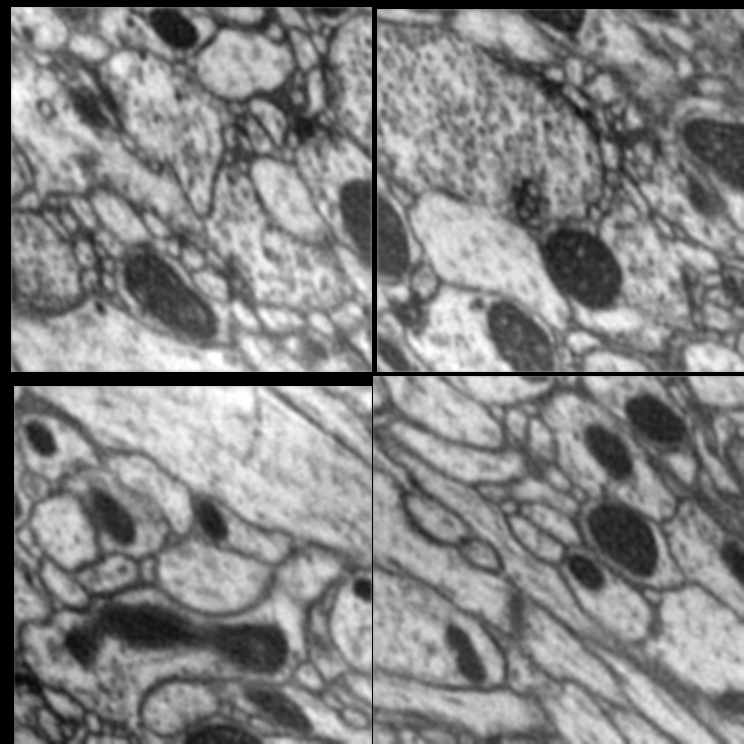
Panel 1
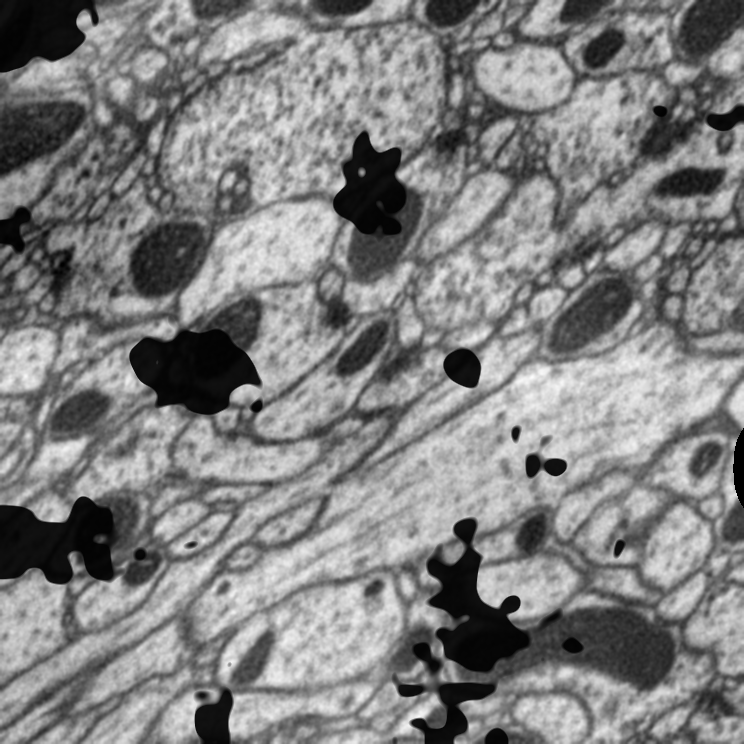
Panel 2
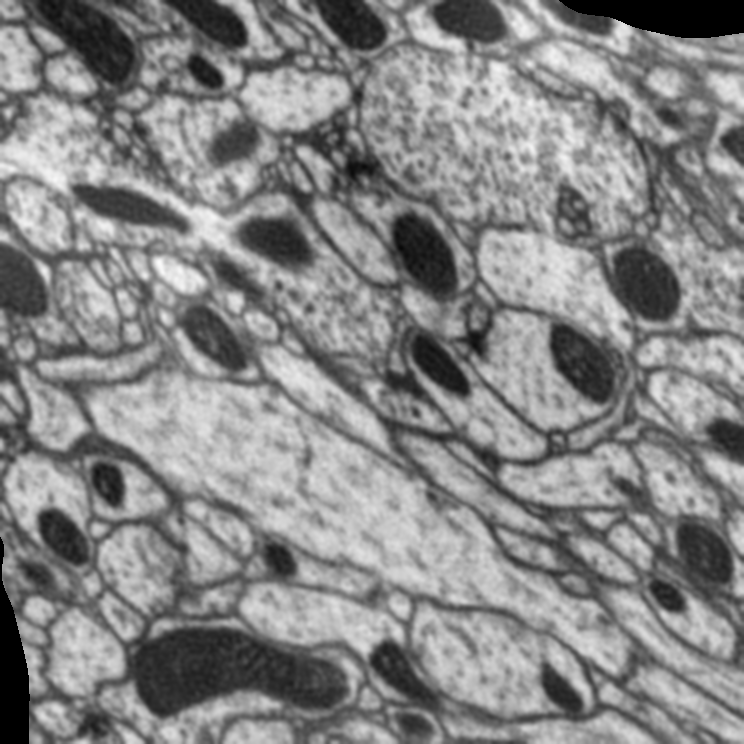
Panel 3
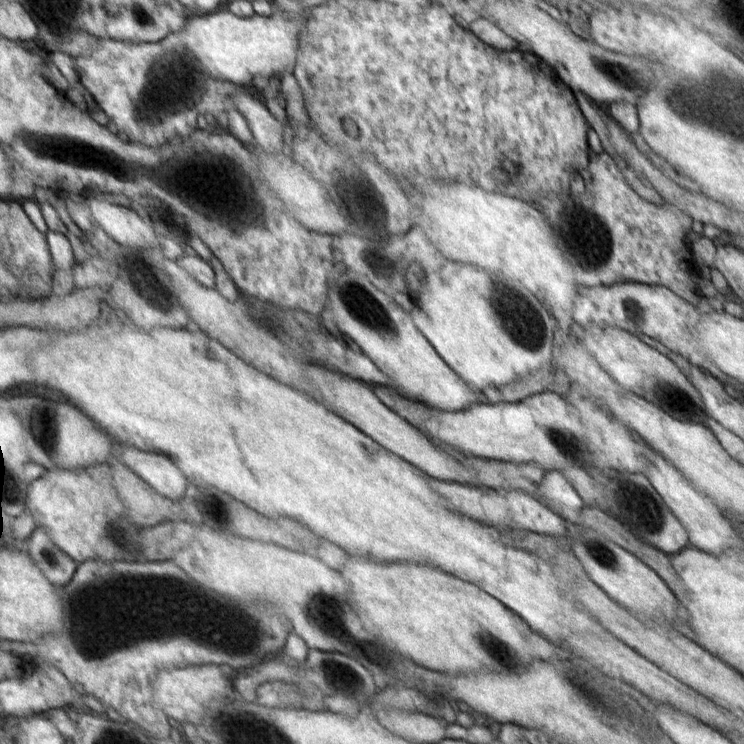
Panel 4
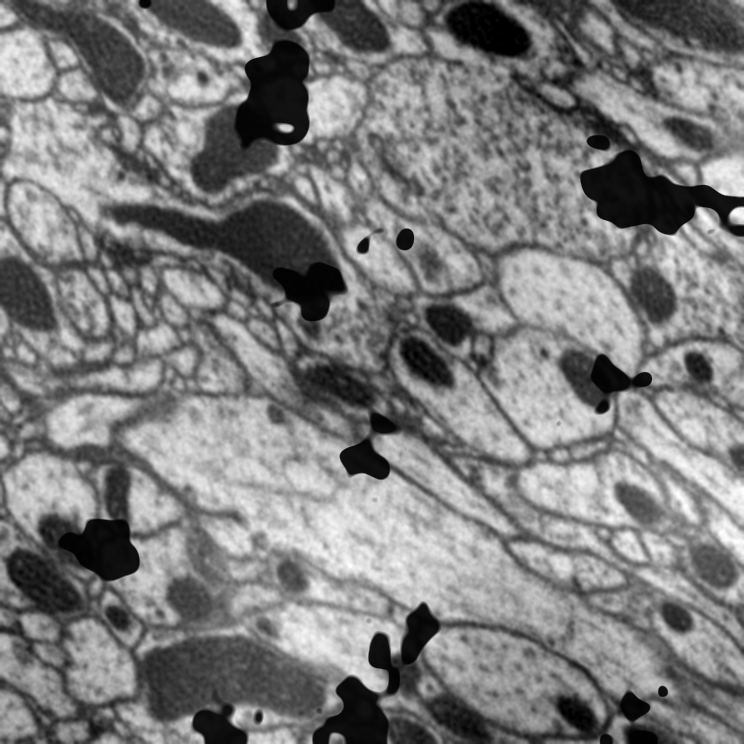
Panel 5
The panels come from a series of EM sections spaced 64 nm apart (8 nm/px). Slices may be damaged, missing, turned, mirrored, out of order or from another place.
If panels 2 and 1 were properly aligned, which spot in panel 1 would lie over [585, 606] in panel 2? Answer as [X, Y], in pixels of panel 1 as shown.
[159, 596]

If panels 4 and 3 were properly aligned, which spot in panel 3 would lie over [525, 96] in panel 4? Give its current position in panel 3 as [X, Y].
[589, 144]

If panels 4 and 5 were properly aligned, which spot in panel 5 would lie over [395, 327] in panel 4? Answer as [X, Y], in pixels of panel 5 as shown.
[459, 385]

